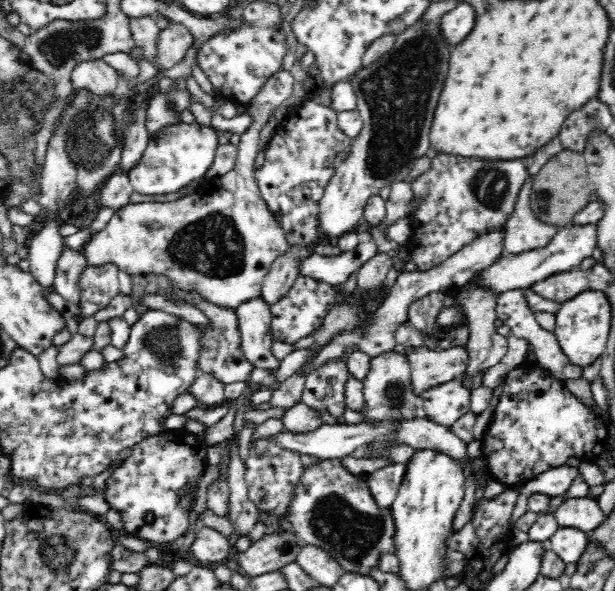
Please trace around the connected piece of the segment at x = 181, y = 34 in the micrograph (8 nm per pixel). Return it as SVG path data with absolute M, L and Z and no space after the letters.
M170 22L158 33L153 65L161 72L171 69L183 59L192 43L192 33L185 24Z

